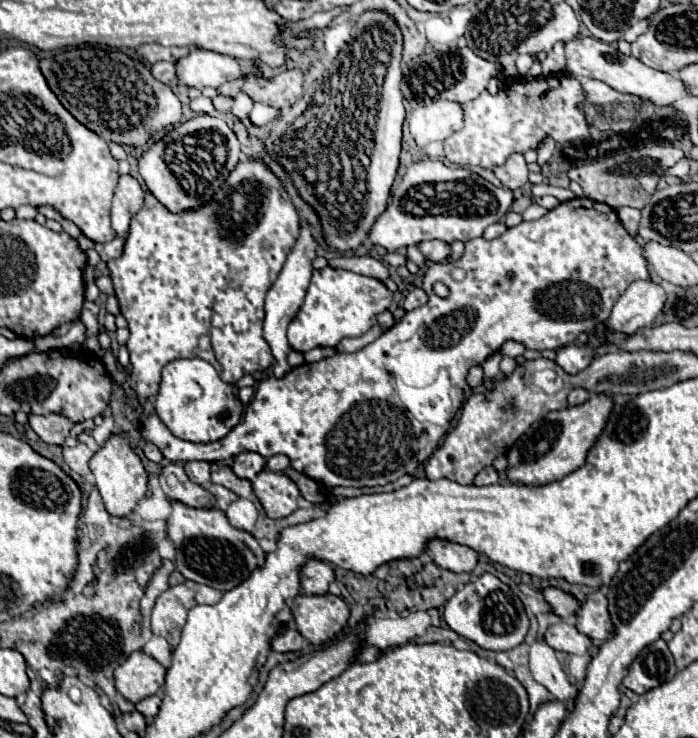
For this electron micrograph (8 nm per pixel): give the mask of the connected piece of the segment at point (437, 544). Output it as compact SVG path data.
M430 539L426 549L438 567L444 567L444 569L450 569L456 573L462 573L462 571L470 573L478 563L478 553L474 549L452 543L452 541Z

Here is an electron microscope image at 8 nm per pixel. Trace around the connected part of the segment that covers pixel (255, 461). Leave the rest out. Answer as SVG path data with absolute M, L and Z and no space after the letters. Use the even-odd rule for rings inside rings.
M240 453L234 457L232 463L232 471L248 481L252 481L264 467L266 467L266 459L258 453Z

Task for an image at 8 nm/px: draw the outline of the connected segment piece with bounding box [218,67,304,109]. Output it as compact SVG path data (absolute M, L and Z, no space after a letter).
M290 67L288 71L276 75L272 81L264 79L264 77L240 77L236 81L224 83L218 87L220 95L228 95L228 97L236 97L238 91L246 91L250 95L252 101L260 101L266 103L274 109L286 109L292 107L298 97L304 91L304 75L300 69Z

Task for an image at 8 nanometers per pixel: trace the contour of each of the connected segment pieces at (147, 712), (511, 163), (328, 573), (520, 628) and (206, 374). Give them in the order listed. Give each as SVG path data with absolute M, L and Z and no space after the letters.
M152 695L152 697L146 697L140 703L136 703L136 709L140 713L144 713L144 717L154 717L158 713L158 709L160 709L160 701L162 699L158 695Z
M512 153L512 157L508 157L508 161L504 165L496 165L496 169L492 169L494 175L504 183L504 187L508 189L520 189L522 185L528 183L528 169L526 169L526 161L520 153Z
M308 559L300 569L300 585L306 595L324 595L334 581L334 571L320 559Z
M484 573L478 577L478 581L466 583L462 589L458 589L454 597L446 601L444 621L458 635L490 651L510 651L520 645L528 633L528 617L522 601L492 573Z
M176 359L176 361L170 361L162 369L160 391L156 395L156 405L154 407L156 407L156 415L160 417L160 421L178 439L192 441L192 443L212 443L212 441L218 441L218 439L226 437L230 433L230 429L240 423L242 413L244 413L244 407L238 399L238 387L224 383L220 379L218 371L204 359Z

